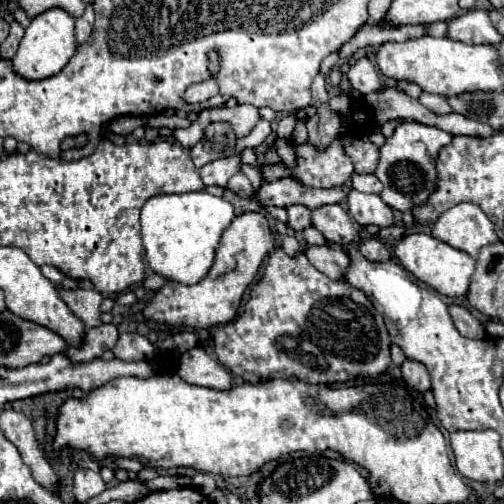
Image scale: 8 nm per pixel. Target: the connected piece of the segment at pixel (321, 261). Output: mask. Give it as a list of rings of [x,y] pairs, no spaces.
[[[306,245],[304,255],[318,271],[322,271],[324,275],[328,275],[330,279],[336,279],[336,281],[342,279],[344,271],[350,263],[348,253],[334,245]]]

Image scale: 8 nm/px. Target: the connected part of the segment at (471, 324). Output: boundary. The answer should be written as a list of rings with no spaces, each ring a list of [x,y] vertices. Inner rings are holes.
[[[450,305],[448,307],[448,313],[450,313],[450,317],[454,321],[454,327],[458,329],[460,335],[470,337],[470,339],[482,339],[486,335],[482,323],[478,319],[474,319],[470,315],[470,311],[464,309],[462,305]]]

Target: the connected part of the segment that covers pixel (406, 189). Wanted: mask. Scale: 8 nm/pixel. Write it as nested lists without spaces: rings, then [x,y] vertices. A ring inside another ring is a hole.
[[[404,121],[396,127],[394,135],[386,139],[384,147],[380,149],[380,163],[376,169],[376,177],[382,181],[384,189],[380,197],[388,207],[394,211],[406,213],[412,211],[418,205],[428,203],[430,195],[436,191],[438,175],[436,175],[436,161],[430,157],[428,149],[444,149],[448,143],[452,143],[454,135],[448,135],[448,131],[442,131],[432,125],[422,125],[418,121]]]

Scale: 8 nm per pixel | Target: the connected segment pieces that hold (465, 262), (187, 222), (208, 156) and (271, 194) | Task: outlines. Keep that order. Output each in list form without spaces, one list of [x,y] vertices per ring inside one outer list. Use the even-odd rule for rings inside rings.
[[[412,233],[412,235],[406,235],[398,245],[396,245],[396,257],[398,261],[416,277],[420,279],[422,283],[430,285],[434,291],[438,291],[440,295],[446,295],[446,297],[462,297],[468,293],[468,285],[470,285],[470,277],[476,269],[476,261],[460,251],[460,249],[454,249],[450,247],[448,243],[432,237],[432,235],[426,235],[426,233]]]
[[[206,191],[180,193],[180,195],[156,195],[142,207],[142,243],[148,265],[154,273],[172,279],[182,285],[194,285],[206,277],[214,263],[214,251],[218,247],[222,231],[234,219],[234,207],[216,195]]]
[[[214,121],[206,127],[200,143],[196,143],[194,149],[190,149],[190,155],[194,159],[194,165],[202,167],[214,159],[230,157],[234,151],[236,151],[236,133],[232,131],[232,125],[224,121]]]
[[[278,179],[274,183],[262,183],[260,191],[252,195],[254,201],[262,205],[276,205],[276,207],[290,207],[290,205],[304,205],[304,207],[322,207],[328,203],[340,203],[346,197],[342,187],[332,189],[312,189],[304,187],[296,179]]]

